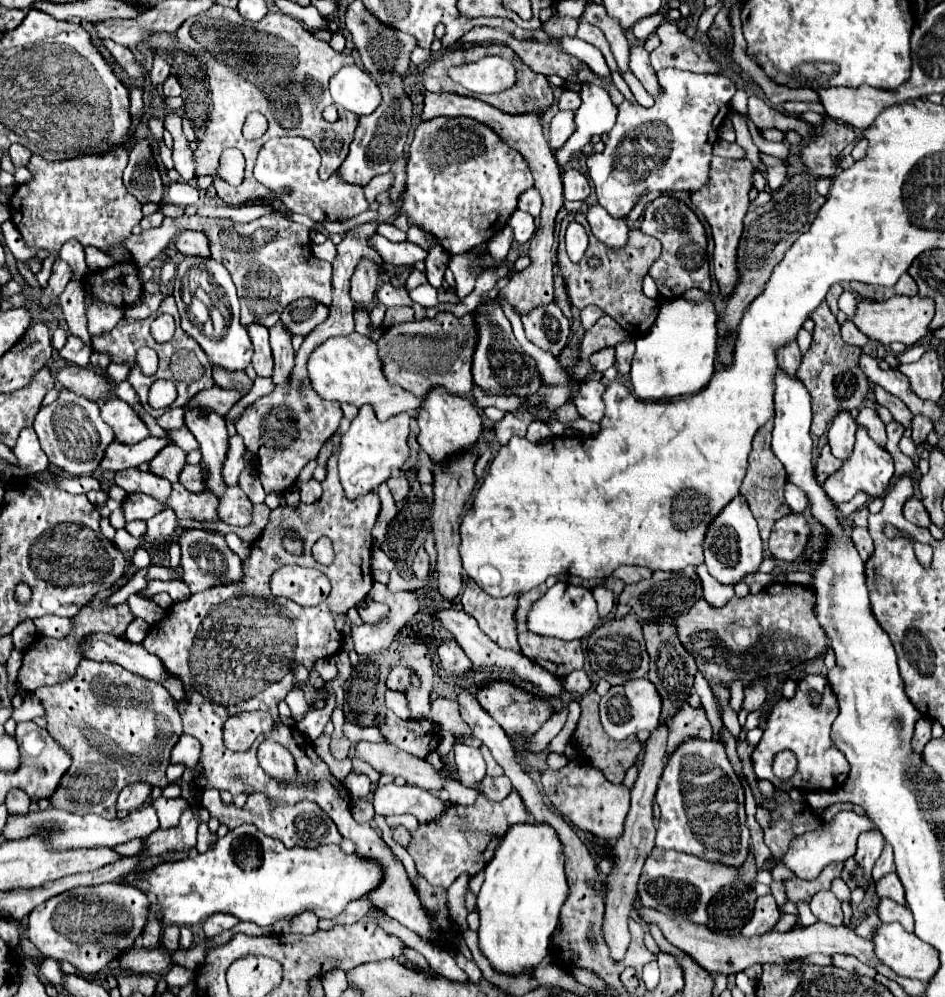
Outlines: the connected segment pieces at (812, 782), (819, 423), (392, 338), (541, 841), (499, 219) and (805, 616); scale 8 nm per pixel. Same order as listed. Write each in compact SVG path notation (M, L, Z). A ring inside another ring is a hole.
M810 675L804 681L798 683L796 689L796 697L794 699L778 699L770 711L768 723L766 723L766 731L762 741L756 745L754 753L752 753L752 761L754 761L754 771L758 779L768 779L774 783L774 787L778 789L804 789L804 791L818 791L822 789L836 789L840 785L844 785L846 777L848 777L848 761L846 757L832 745L830 739L830 729L832 723L838 715L838 701L836 695L832 693L828 681L820 675ZM816 691L820 693L820 705L812 705L812 697L810 693ZM778 751L792 751L798 759L798 771L794 773L794 777L788 779L788 787L772 773L772 761L774 755Z
M826 301L812 313L812 321L816 323L816 327L812 331L812 345L810 345L808 353L802 357L802 363L796 371L796 375L804 381L806 389L812 395L810 433L820 437L826 433L826 429L830 427L836 413L852 411L862 405L862 401L866 399L866 395L870 391L870 381L858 365L862 347L854 347L854 345L848 345L842 341L840 325L838 325L834 313L830 311L830 307L826 305Z
M438 313L434 319L398 323L386 329L378 341L380 359L384 361L384 375L388 381L404 387L416 397L424 399L430 389L444 387L450 395L466 395L472 385L472 353L478 343L478 329L474 313L454 317L452 313Z
M530 823L510 827L484 869L484 883L476 897L480 915L478 943L494 971L510 977L532 973L550 955L550 939L566 893L564 851L556 831L548 825Z
M434 117L422 121L414 131L400 211L408 217L410 225L428 231L438 243L452 243L452 255L460 255L488 243L498 231L502 231L516 211L520 193L530 187L534 187L534 179L526 159L496 137L488 125L468 117Z
M772 583L768 589L762 589L758 595L746 595L742 599L730 599L722 609L710 607L704 599L696 601L696 605L674 619L674 629L678 633L680 643L688 649L688 653L696 659L700 671L710 675L710 687L718 683L732 685L734 679L756 681L768 675L788 673L802 661L810 661L820 657L828 649L828 637L822 625L816 621L816 595L810 587L794 585L794 583Z

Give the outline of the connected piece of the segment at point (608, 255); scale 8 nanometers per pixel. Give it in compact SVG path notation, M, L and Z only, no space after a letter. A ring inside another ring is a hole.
M632 229L628 233L628 243L622 251L608 249L604 243L590 239L590 249L580 263L572 263L564 251L564 245L560 243L558 267L566 281L570 301L576 309L584 309L586 305L596 305L604 309L614 321L618 321L620 327L626 329L630 335L642 337L652 327L652 319L656 319L660 307L656 299L648 299L642 293L642 279L648 273L652 261L656 261L656 257L660 257L660 241L656 241L650 235L644 235L638 229ZM590 257L598 257L600 265L590 267L588 265Z

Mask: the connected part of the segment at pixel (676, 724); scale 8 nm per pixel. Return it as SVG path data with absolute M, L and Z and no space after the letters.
M684 705L676 717L668 723L668 743L666 743L666 755L664 763L668 757L688 739L712 739L712 727L708 719L704 717L704 709L692 709L690 705Z

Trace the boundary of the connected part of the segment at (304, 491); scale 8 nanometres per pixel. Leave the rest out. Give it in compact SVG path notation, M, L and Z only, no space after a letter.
M310 479L298 489L298 493L300 493L302 503L312 503L322 495L322 487L320 487L320 483L316 479Z

